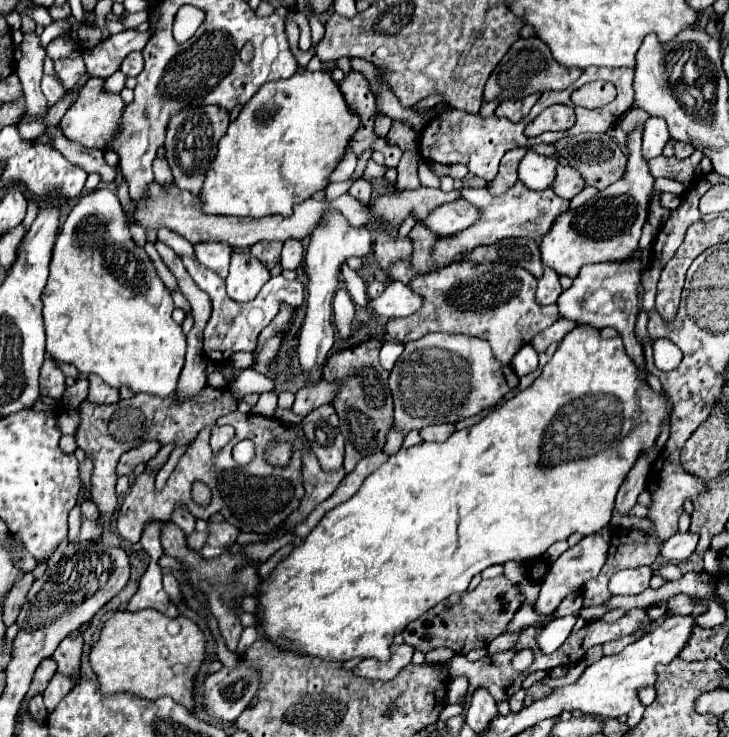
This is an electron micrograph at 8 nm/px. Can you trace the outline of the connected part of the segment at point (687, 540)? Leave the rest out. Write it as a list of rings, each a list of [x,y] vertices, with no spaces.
[[[676,533],[670,539],[662,541],[660,555],[666,561],[682,561],[692,555],[696,541],[698,541],[698,535],[694,535],[694,533]]]

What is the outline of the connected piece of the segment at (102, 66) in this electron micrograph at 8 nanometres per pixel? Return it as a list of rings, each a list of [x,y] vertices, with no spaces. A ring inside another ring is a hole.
[[[122,31],[116,35],[110,35],[108,39],[104,39],[102,43],[84,49],[82,51],[82,59],[86,63],[86,75],[98,77],[98,79],[108,79],[112,73],[116,73],[120,69],[122,59],[130,53],[130,51],[140,51],[146,41],[148,41],[150,33],[140,33],[140,31]]]

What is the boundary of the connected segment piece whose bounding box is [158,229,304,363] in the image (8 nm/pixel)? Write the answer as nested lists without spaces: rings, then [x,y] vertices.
[[[158,229],[158,241],[166,243],[170,249],[174,249],[178,253],[178,257],[182,259],[184,267],[188,269],[188,273],[196,281],[196,285],[210,295],[212,315],[204,329],[204,353],[208,355],[208,359],[212,359],[216,363],[228,363],[230,355],[236,351],[254,351],[260,331],[274,319],[274,315],[278,313],[280,301],[288,301],[292,307],[296,307],[304,301],[302,281],[298,281],[298,279],[288,281],[288,279],[282,279],[282,275],[270,277],[270,281],[262,287],[262,291],[258,293],[258,297],[254,301],[248,301],[248,303],[230,301],[230,297],[226,295],[226,289],[224,289],[224,279],[216,277],[216,273],[212,273],[210,269],[204,269],[196,261],[192,243],[188,243],[184,237],[178,237],[178,233],[170,233],[170,229]]]

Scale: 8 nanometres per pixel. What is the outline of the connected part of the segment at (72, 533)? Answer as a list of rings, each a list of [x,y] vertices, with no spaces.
[[[76,505],[72,508],[68,515],[68,539],[73,541],[80,533],[81,529],[81,510],[80,505]]]

